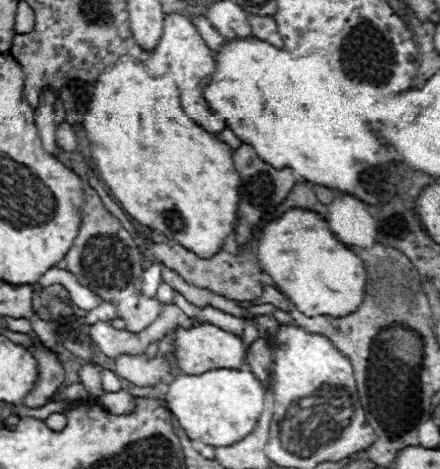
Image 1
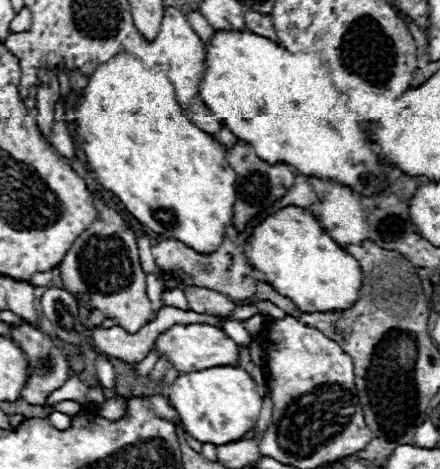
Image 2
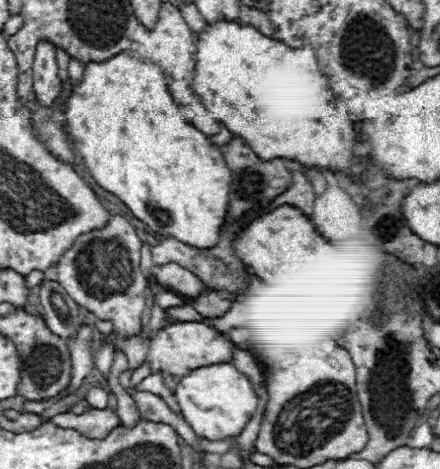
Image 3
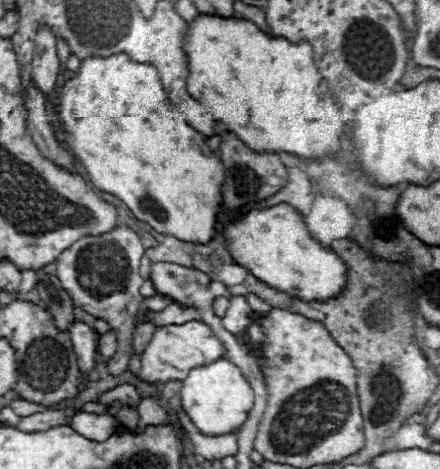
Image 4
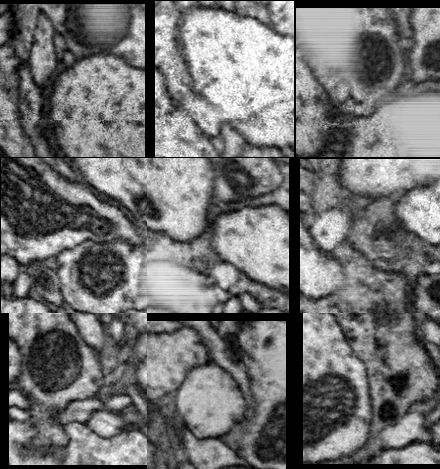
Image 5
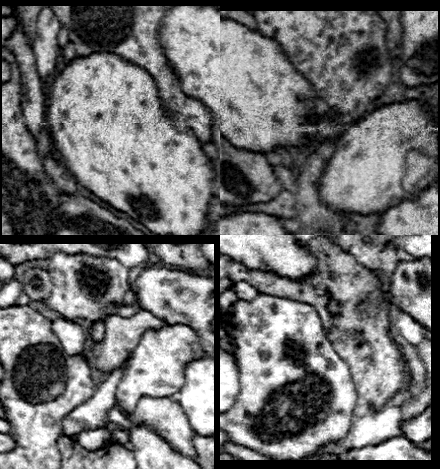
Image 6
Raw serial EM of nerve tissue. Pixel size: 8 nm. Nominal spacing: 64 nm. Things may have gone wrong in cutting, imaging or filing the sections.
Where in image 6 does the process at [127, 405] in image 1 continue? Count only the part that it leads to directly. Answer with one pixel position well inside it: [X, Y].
[94, 440]

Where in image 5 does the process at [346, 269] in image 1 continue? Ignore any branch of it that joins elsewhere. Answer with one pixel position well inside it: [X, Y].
[262, 241]

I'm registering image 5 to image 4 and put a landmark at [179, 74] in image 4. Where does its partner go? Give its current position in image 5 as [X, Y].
[186, 75]

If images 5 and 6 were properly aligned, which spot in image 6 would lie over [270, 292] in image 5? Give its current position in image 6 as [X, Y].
[266, 282]

